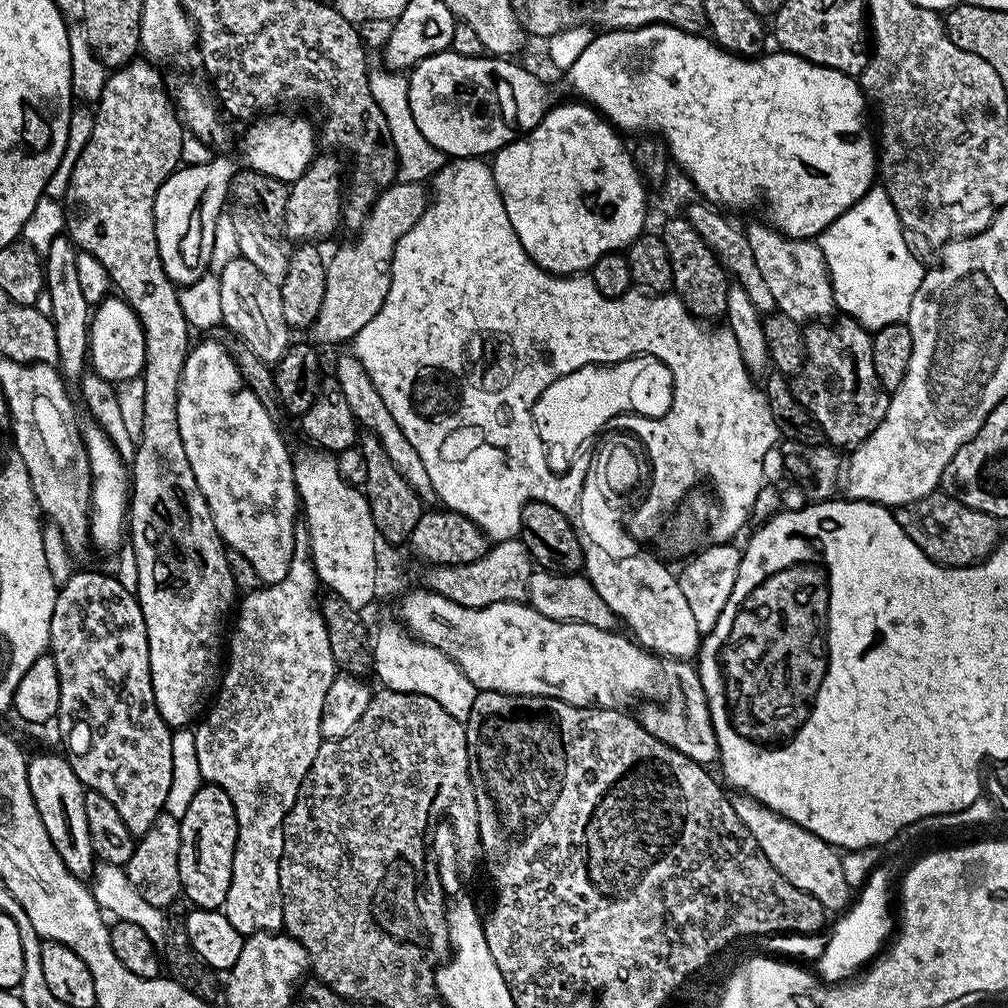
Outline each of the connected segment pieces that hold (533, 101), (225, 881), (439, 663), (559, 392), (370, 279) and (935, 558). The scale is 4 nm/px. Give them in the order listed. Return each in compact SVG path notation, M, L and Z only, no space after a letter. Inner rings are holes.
M451 50L420 60L406 77L410 113L423 137L448 158L488 158L537 128L550 110L548 88L534 73L516 63L520 62L491 54L464 57Z
M204 784L194 794L190 807L179 821L182 846L178 850L178 874L183 899L188 899L193 909L223 909L238 842L238 818L230 794L213 784Z
M386 622L379 628L377 634L376 631L374 634L372 670L374 674L377 674L379 683L383 687L398 690L400 693L418 693L434 698L448 714L458 718L460 723L465 723L469 718L470 710L473 708L474 698L478 691L476 687L462 674L460 667L448 655L442 654L436 647L431 647L429 644L416 640L414 636L407 632L406 628L399 623L396 624Z
M632 356L628 360L619 360L617 364L591 364L574 374L558 378L538 398L532 407L532 425L540 436L542 451L546 457L546 468L549 473L564 472L572 464L572 459L580 452L580 447L595 434L604 430L616 416L624 413L636 413L650 418L662 418L672 405L672 375L666 365L653 356Z
M393 182L374 202L363 226L355 233L356 240L342 245L332 257L327 257L326 294L310 329L311 339L315 343L350 342L355 339L358 330L362 330L362 326L366 326L366 322L370 322L370 318L382 310L386 290L390 290L394 246L398 246L398 238L402 238L402 234L406 234L406 230L418 222L429 199L423 183Z
M937 490L926 498L918 498L895 509L896 521L908 537L936 564L945 568L966 568L978 564L996 549L1002 539L1001 521L982 510L974 510L943 490Z

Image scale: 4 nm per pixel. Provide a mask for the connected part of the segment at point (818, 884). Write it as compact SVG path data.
M736 794L731 797L731 802L734 806L734 814L742 818L742 826L746 826L750 834L754 834L754 842L762 846L762 854L770 858L770 866L774 866L774 870L778 870L778 874L782 874L782 878L786 878L790 886L798 886L798 890L818 898L818 902L822 902L825 913L840 914L849 907L854 890L846 882L840 861L841 853L837 849L822 838L810 834L810 830L790 822L785 816L780 816L774 810L760 804L751 796Z

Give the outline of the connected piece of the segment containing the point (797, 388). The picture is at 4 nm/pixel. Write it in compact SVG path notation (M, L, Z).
M840 318L837 324L828 323L832 322L812 322L803 329L804 364L791 381L792 392L798 398L798 402L802 402L806 410L810 410L818 426L822 426L827 443L840 450L851 450L880 425L888 409L890 396L884 391L884 387L876 382L869 329L851 318Z

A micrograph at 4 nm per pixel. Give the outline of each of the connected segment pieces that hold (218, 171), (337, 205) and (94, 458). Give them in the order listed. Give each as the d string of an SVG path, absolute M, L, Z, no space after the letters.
M226 157L208 160L205 164L177 167L154 198L154 230L162 266L177 286L193 284L209 271L214 250L214 226L225 211L224 199L230 196L230 185L238 168Z
M317 155L312 164L295 183L289 185L286 214L281 225L281 231L292 240L291 243L321 242L342 220L342 180L340 184L340 164L335 155Z
M98 426L85 427L82 435L87 448L92 476L92 510L89 513L89 539L91 545L106 552L114 551L122 542L126 528L126 515L130 500L128 468L120 458L119 449L113 447L107 434Z

